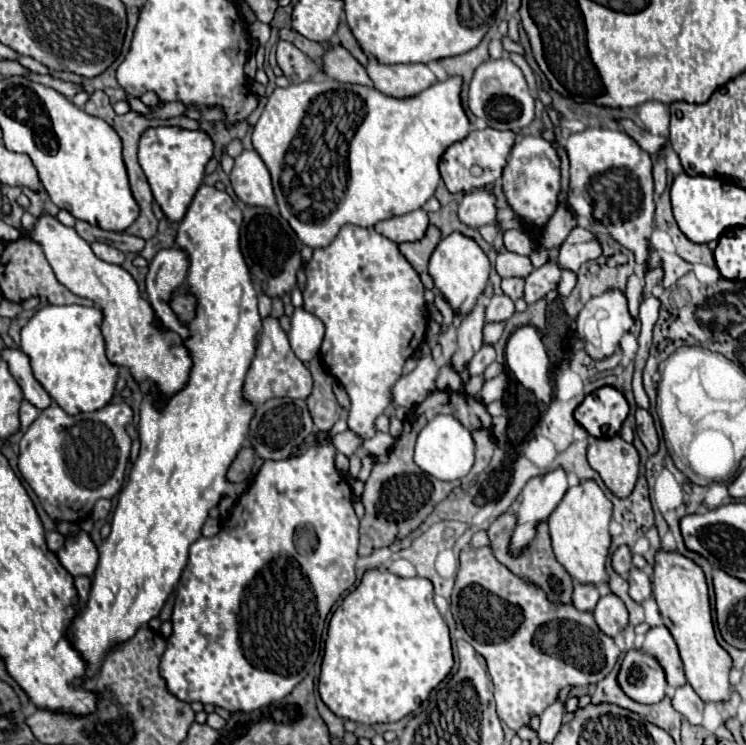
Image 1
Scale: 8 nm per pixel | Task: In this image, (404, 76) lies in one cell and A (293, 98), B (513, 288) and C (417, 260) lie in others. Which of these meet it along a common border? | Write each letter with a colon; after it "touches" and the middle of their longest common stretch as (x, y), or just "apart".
A: touches (403, 98)
B: apart
C: apart

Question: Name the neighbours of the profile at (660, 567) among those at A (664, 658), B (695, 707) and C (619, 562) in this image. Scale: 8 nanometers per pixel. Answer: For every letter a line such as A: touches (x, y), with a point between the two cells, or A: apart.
A: touches (677, 650)
B: touches (696, 692)
C: apart

